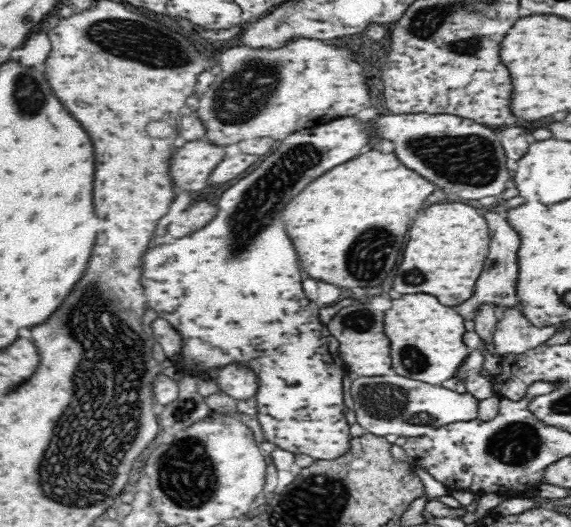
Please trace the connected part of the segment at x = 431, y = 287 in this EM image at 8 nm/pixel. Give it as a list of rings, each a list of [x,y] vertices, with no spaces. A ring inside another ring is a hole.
[[[433,204],[419,212],[409,228],[409,240],[403,260],[397,266],[393,288],[401,294],[425,292],[441,300],[441,304],[454,307],[465,302],[481,272],[483,260],[489,250],[489,234],[485,218],[467,204]]]

